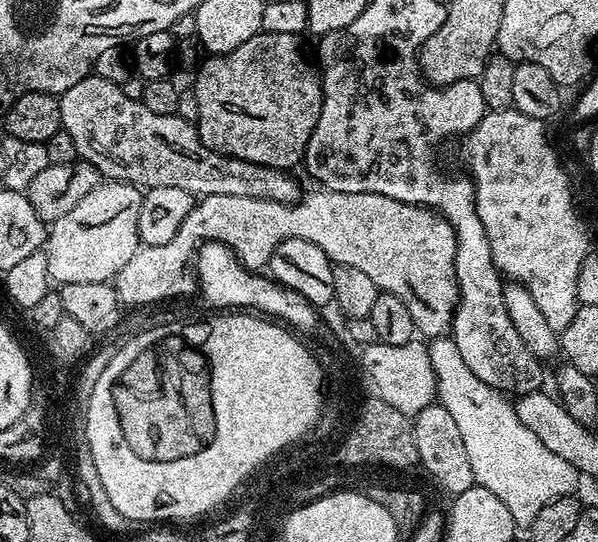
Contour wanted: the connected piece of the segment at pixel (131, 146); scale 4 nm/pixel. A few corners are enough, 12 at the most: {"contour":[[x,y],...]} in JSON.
{"contour":[[89,74],[59,93],[78,157],[110,180],[294,204],[291,171],[207,148]]}

